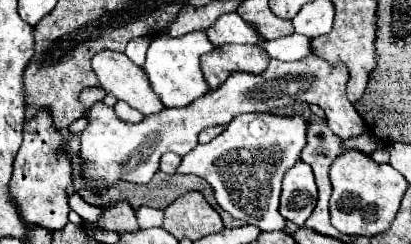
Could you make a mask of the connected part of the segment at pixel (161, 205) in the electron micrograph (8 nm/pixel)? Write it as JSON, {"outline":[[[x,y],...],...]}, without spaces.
{"outline":[[[69,154],[69,158],[71,159],[71,167],[72,167],[72,185],[75,188],[75,191],[79,193],[83,199],[89,203],[90,205],[97,207],[111,207],[111,201],[121,201],[121,199],[125,199],[133,209],[139,209],[141,205],[147,205],[147,207],[155,207],[155,209],[165,209],[165,207],[169,207],[175,199],[179,199],[181,195],[185,195],[185,193],[189,193],[189,191],[199,191],[205,199],[207,199],[207,203],[211,205],[211,207],[215,207],[217,209],[217,213],[221,215],[221,219],[223,219],[223,225],[225,227],[237,227],[239,225],[239,221],[237,219],[233,219],[231,215],[227,215],[227,211],[224,211],[215,203],[215,199],[213,199],[213,191],[211,191],[211,185],[209,183],[205,183],[205,179],[199,179],[199,177],[195,177],[195,175],[165,175],[163,171],[157,171],[155,175],[153,175],[153,181],[149,183],[149,185],[131,185],[131,183],[119,183],[119,187],[110,187],[105,189],[103,193],[95,193],[90,191],[86,187],[86,181],[83,179],[83,175],[81,175],[81,169],[83,169],[83,161],[81,161],[81,157],[77,154]]]}

